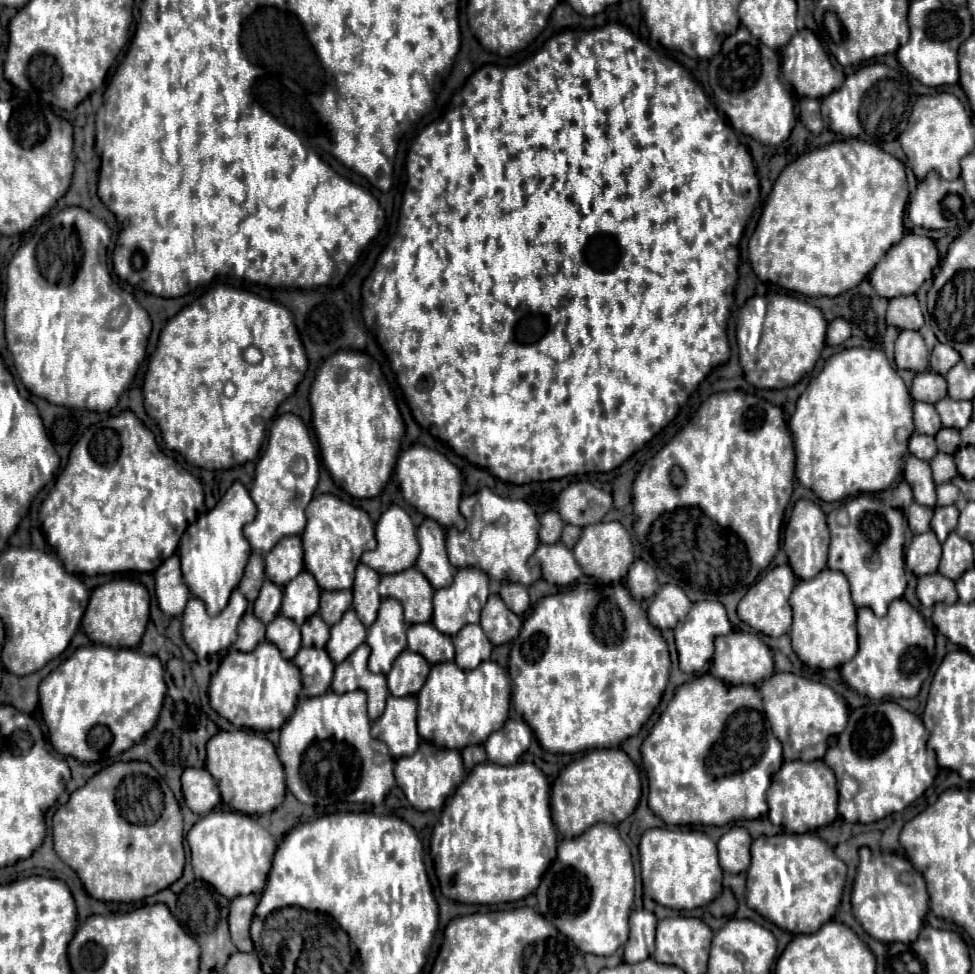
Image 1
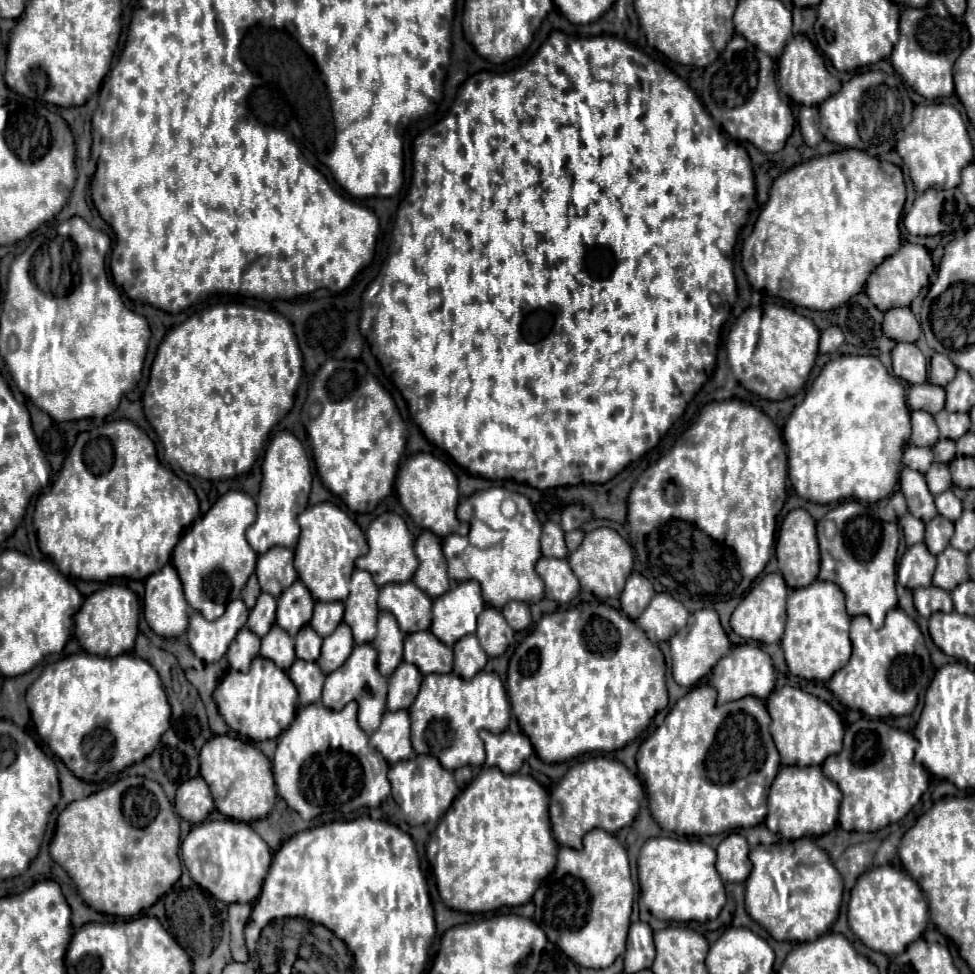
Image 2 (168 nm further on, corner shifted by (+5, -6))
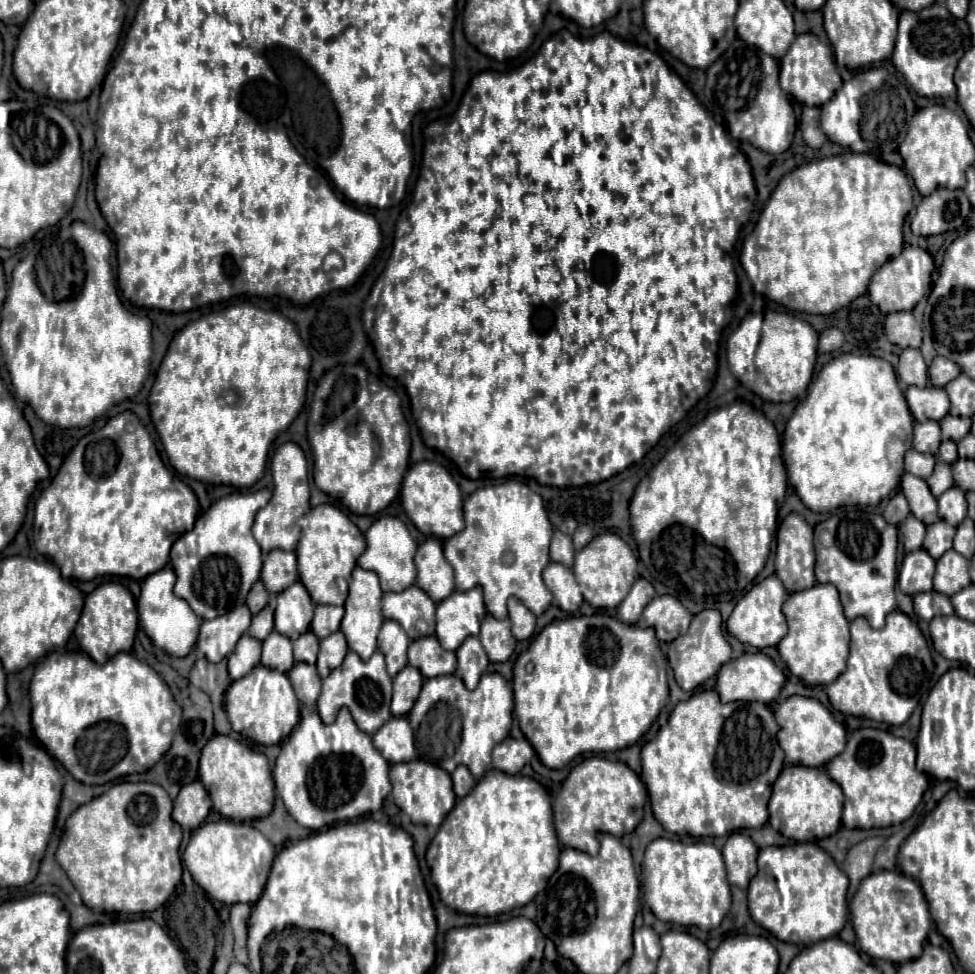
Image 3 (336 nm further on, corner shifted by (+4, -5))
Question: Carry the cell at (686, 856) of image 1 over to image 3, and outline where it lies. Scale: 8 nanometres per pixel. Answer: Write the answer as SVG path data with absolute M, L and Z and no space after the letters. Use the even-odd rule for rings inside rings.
M655 839L647 845L645 849L645 859L641 865L641 885L643 885L643 901L651 907L651 911L661 919L661 921L671 921L679 925L697 925L703 931L719 927L721 919L731 907L731 891L729 883L725 877L725 865L721 851L713 843L691 843L685 845L681 841L671 841L671 839Z

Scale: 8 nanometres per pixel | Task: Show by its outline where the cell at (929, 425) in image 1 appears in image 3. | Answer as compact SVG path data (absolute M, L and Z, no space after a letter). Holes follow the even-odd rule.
M925 421L915 423L915 435L913 435L913 449L921 453L935 455L941 443L941 429L937 421Z

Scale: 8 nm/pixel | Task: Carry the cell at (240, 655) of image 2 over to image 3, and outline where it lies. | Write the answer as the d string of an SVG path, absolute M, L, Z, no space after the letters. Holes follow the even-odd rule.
M243 635L239 639L239 645L229 655L229 675L231 679L239 679L247 675L257 663L259 663L259 641L251 635Z

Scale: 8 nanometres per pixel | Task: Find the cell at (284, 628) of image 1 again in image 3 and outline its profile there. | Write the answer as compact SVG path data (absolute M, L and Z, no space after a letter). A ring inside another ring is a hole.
M271 631L269 637L263 641L263 657L261 663L273 669L279 669L281 673L287 673L291 665L295 665L291 639L283 637L277 631Z

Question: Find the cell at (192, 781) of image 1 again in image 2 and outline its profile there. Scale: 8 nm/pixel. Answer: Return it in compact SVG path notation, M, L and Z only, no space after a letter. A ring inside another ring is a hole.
M198 776L198 778L186 780L184 784L180 784L180 788L176 792L174 808L176 808L176 814L180 818L188 820L190 824L204 822L206 816L214 808L214 802L212 802L206 782Z

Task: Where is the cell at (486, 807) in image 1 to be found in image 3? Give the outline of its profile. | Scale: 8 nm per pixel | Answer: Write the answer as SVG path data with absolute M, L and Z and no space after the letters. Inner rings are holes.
M497 769L487 771L473 791L455 803L455 809L451 809L441 823L433 843L435 845L427 849L426 862L441 901L453 911L485 917L507 913L533 901L533 897L547 887L549 877L559 865L561 853L553 827L549 793L531 777L507 775Z

